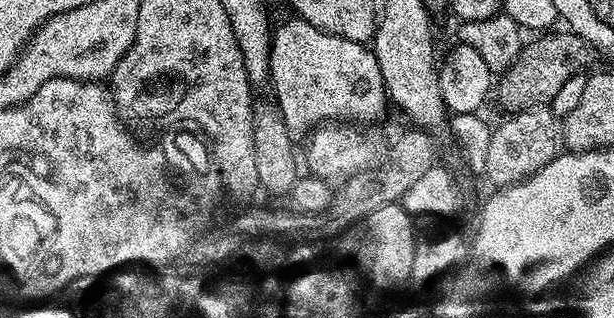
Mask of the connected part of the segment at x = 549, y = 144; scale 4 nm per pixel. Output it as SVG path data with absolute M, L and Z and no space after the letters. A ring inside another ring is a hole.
M546 105L530 106L528 110L512 113L491 131L489 152L486 153L486 181L496 182L494 185L502 188L525 180L555 158L560 142L561 130L557 117Z

